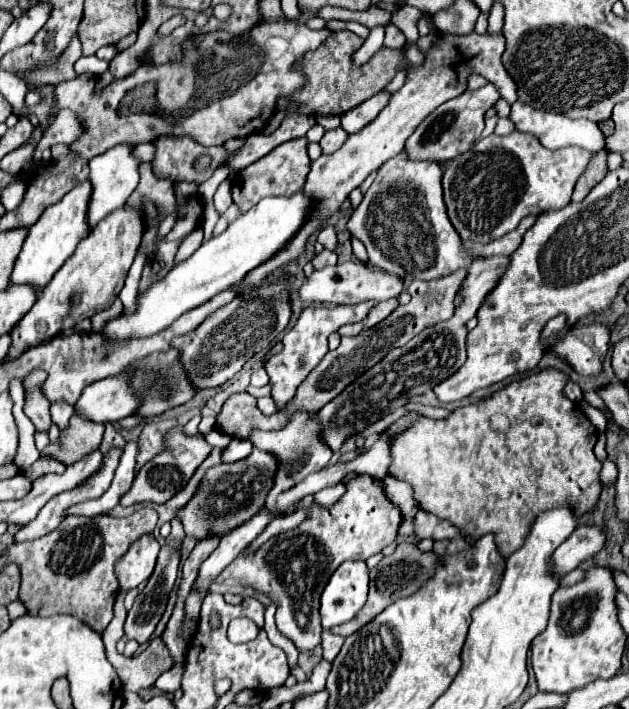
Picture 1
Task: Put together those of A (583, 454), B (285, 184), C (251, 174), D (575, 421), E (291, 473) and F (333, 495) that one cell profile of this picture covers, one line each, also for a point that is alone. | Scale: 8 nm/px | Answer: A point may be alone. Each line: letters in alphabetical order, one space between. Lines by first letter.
A D
B C
E
F

